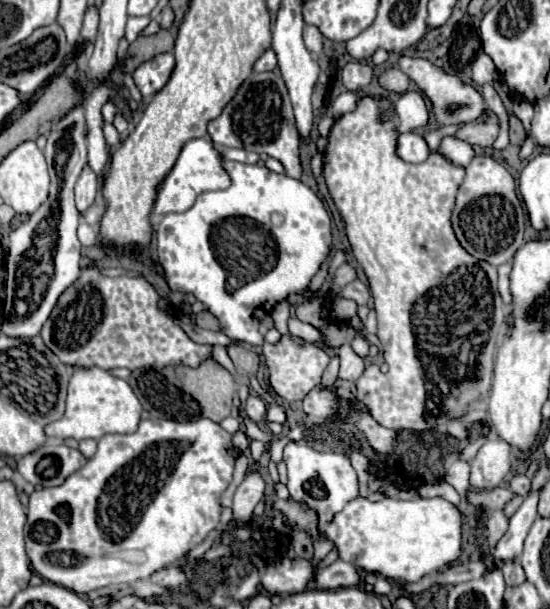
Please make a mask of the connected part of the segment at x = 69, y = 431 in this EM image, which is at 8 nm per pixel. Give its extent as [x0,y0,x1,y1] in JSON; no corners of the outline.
[47,366,141,440]

